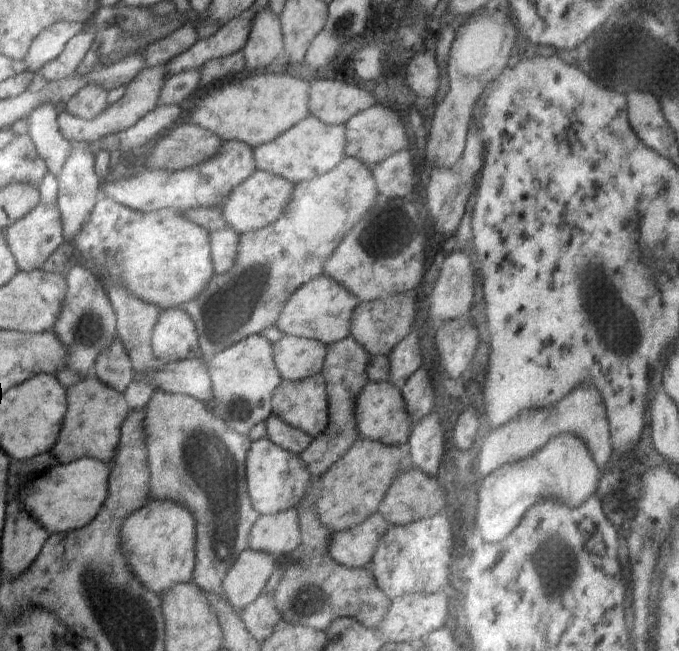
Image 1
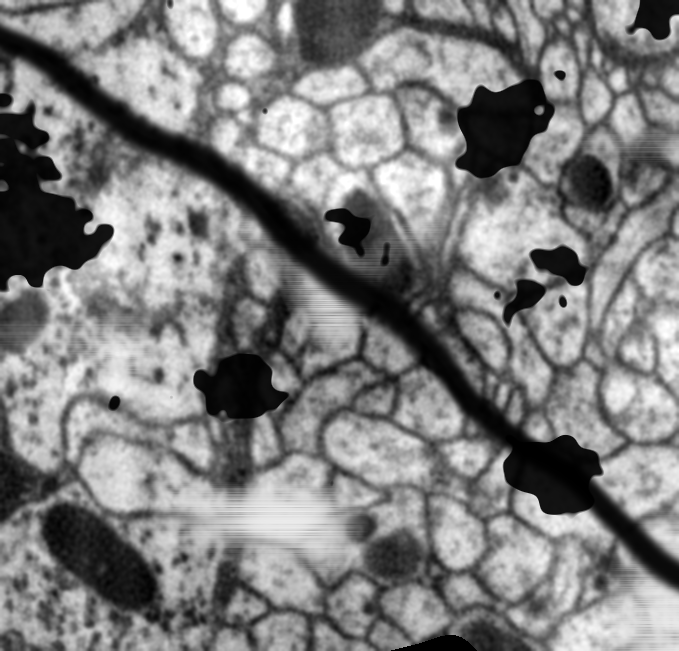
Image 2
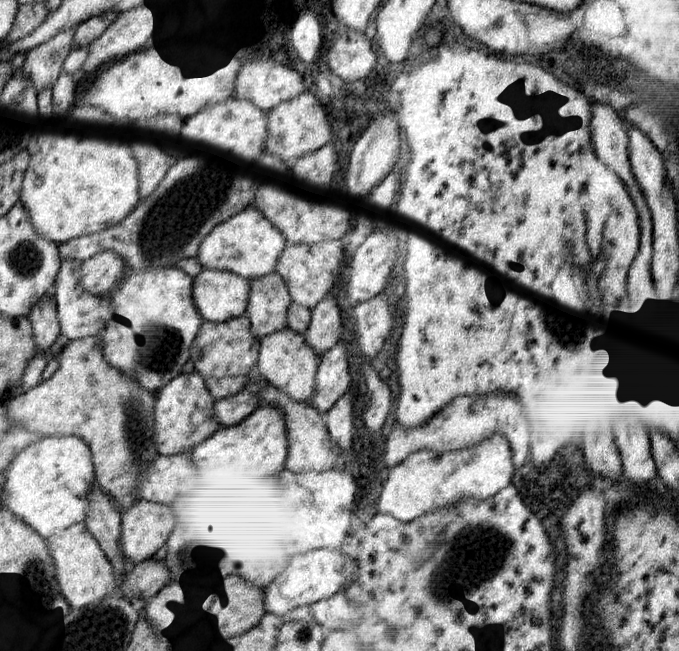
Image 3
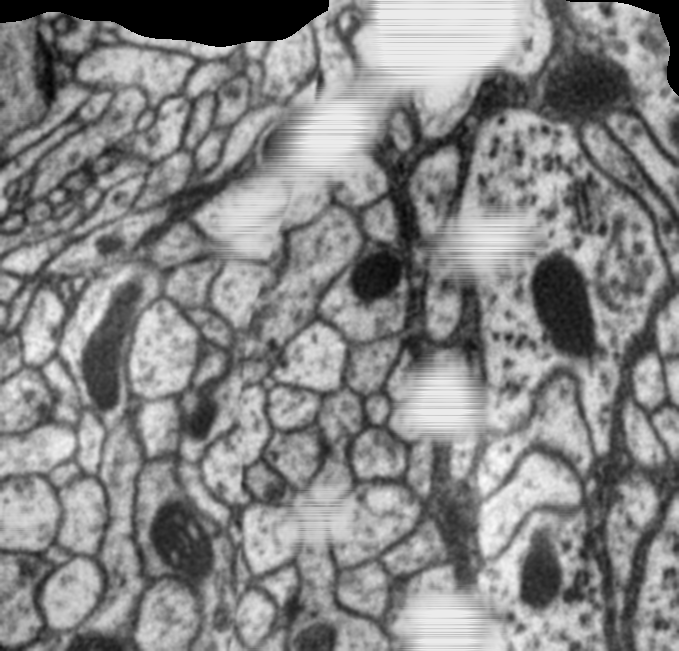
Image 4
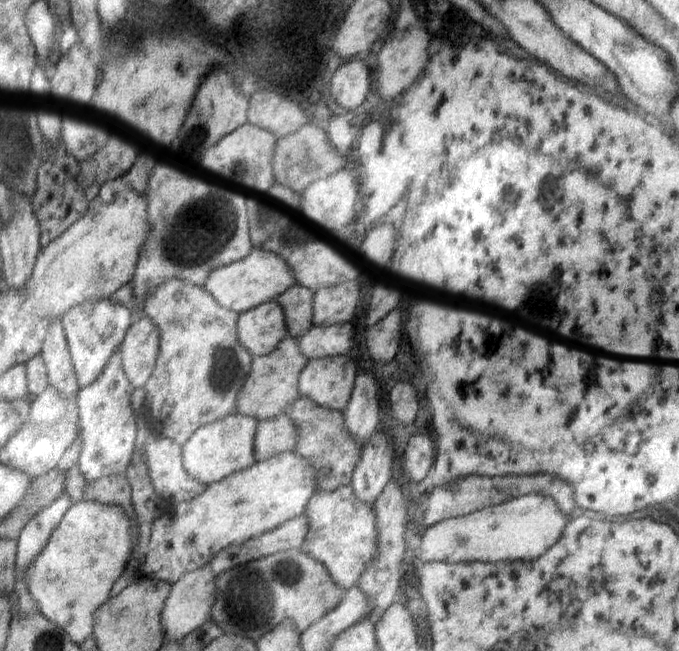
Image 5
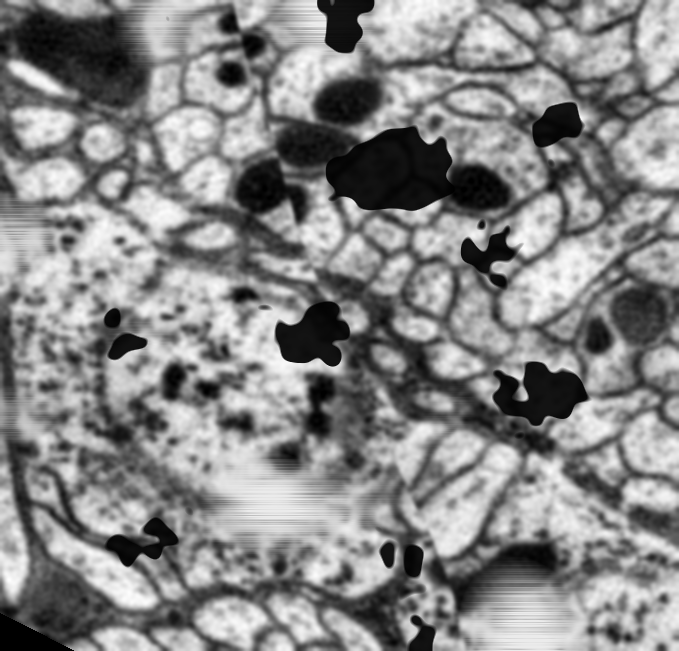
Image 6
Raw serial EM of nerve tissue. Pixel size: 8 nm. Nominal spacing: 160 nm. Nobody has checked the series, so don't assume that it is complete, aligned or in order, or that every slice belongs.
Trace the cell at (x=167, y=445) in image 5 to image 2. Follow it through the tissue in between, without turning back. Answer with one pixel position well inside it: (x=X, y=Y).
(x=466, y=458)

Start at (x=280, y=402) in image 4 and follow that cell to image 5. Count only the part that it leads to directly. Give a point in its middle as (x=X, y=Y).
(x=261, y=329)

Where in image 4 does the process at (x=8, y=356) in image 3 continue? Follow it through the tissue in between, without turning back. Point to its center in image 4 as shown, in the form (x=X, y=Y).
(x=86, y=512)

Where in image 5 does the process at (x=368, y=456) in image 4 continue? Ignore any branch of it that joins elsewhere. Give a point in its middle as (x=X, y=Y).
(x=328, y=381)

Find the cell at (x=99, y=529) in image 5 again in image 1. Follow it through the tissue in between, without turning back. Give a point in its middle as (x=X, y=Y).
(x=160, y=541)

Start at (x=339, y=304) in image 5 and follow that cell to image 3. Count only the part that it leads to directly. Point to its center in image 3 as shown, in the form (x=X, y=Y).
(x=309, y=271)

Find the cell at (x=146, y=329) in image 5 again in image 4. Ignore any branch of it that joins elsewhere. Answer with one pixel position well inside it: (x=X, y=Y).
(x=158, y=424)

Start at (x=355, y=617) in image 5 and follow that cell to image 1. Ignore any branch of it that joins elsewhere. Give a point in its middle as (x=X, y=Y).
(x=412, y=616)

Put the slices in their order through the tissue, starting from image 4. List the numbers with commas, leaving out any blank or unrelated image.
4, 1, 3, 2, 6, 5

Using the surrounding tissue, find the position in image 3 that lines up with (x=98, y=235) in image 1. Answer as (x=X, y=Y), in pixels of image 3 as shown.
(x=48, y=151)

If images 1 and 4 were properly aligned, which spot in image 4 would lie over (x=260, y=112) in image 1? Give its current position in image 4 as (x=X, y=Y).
(x=222, y=201)

